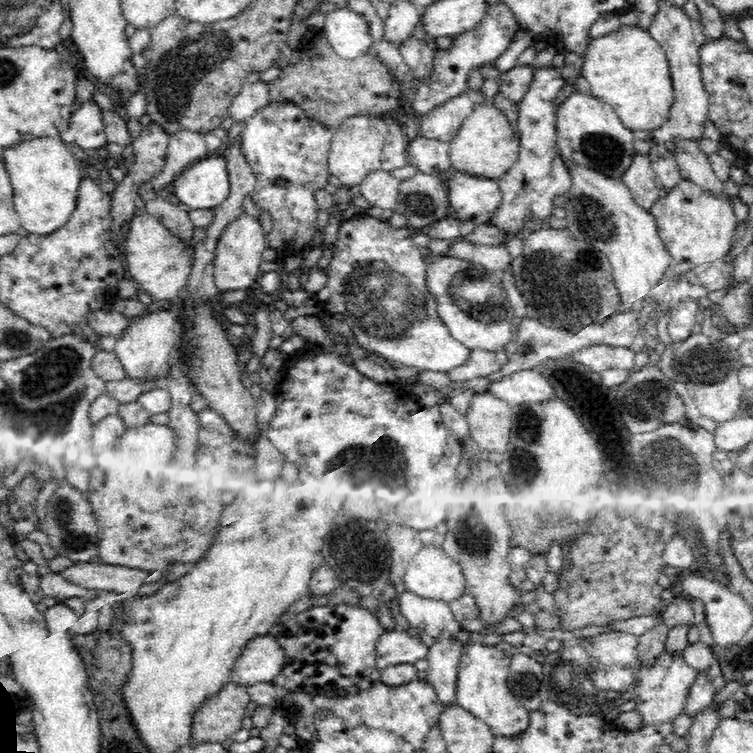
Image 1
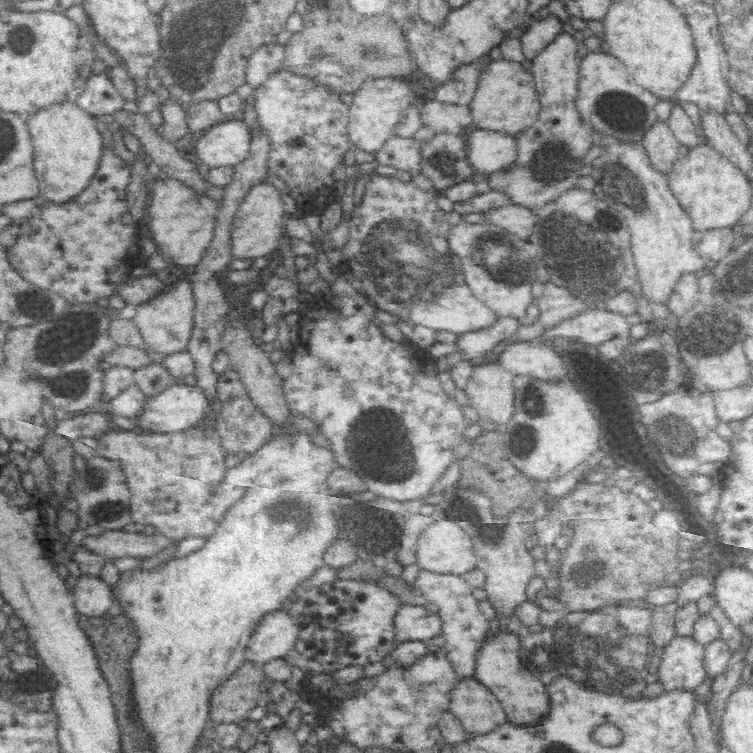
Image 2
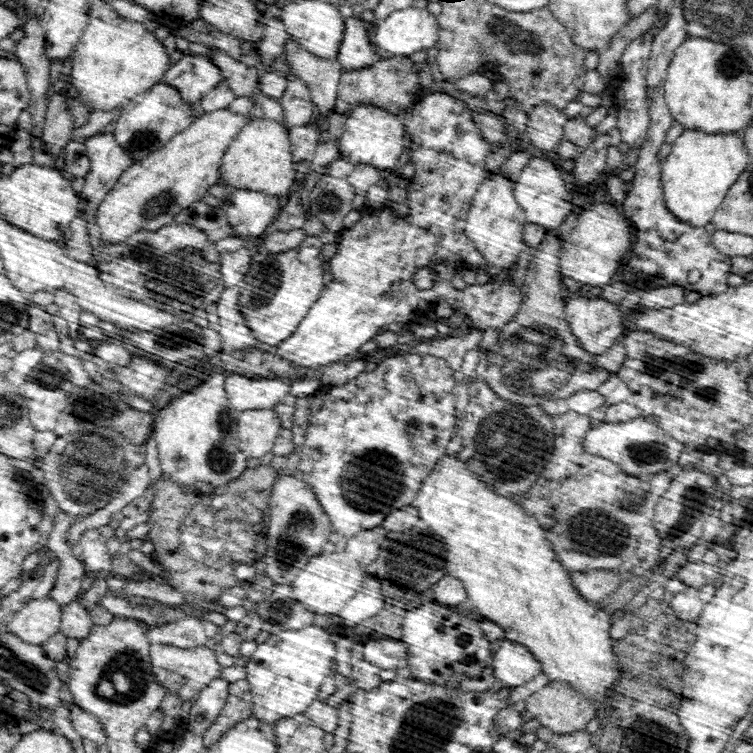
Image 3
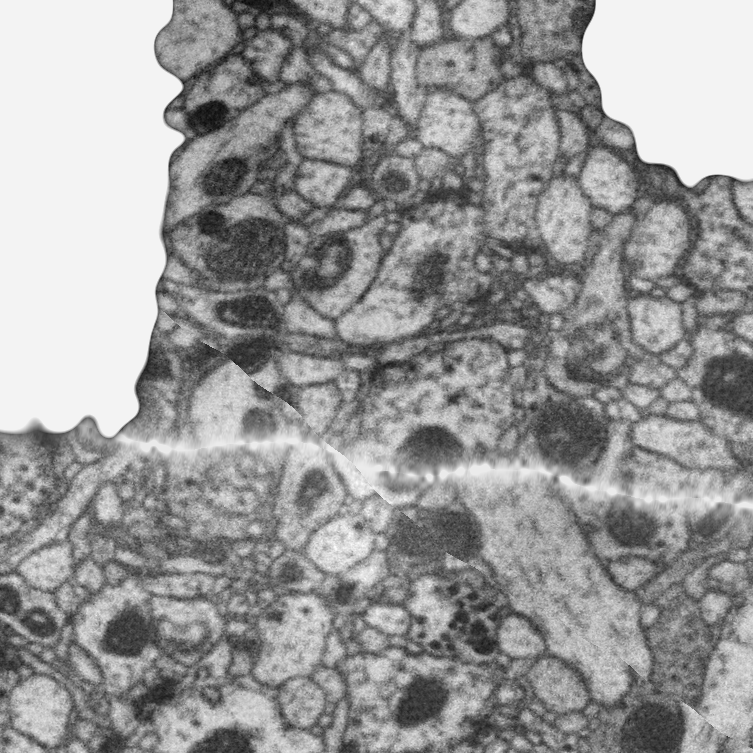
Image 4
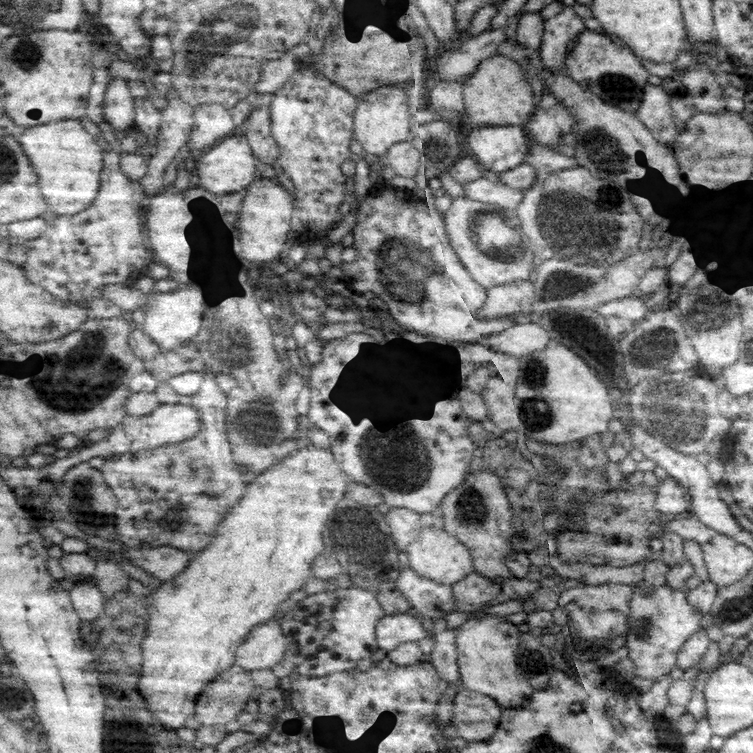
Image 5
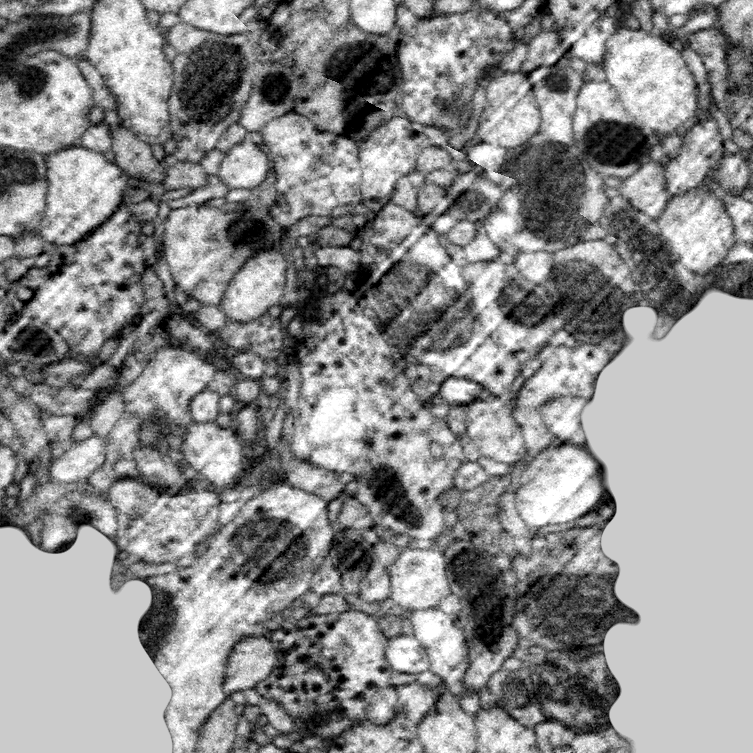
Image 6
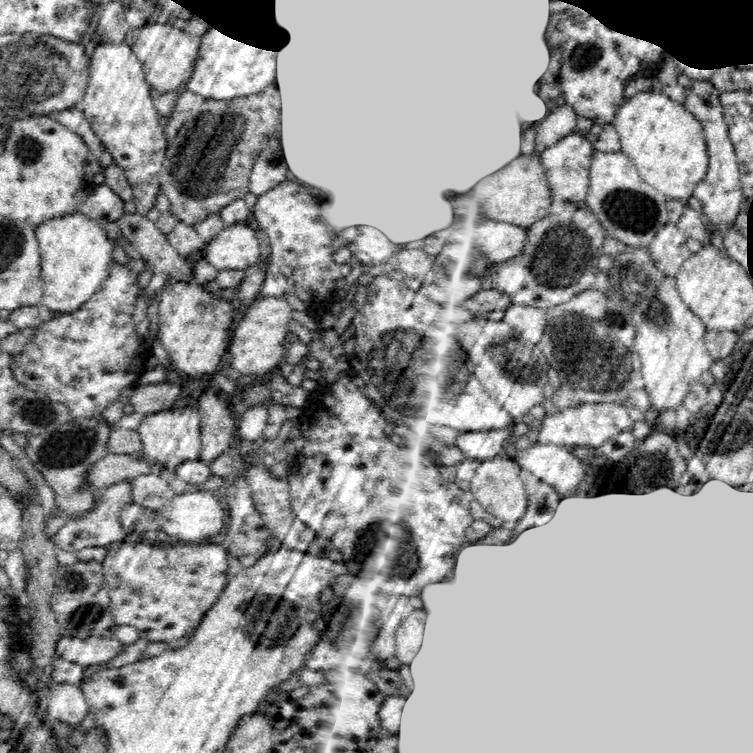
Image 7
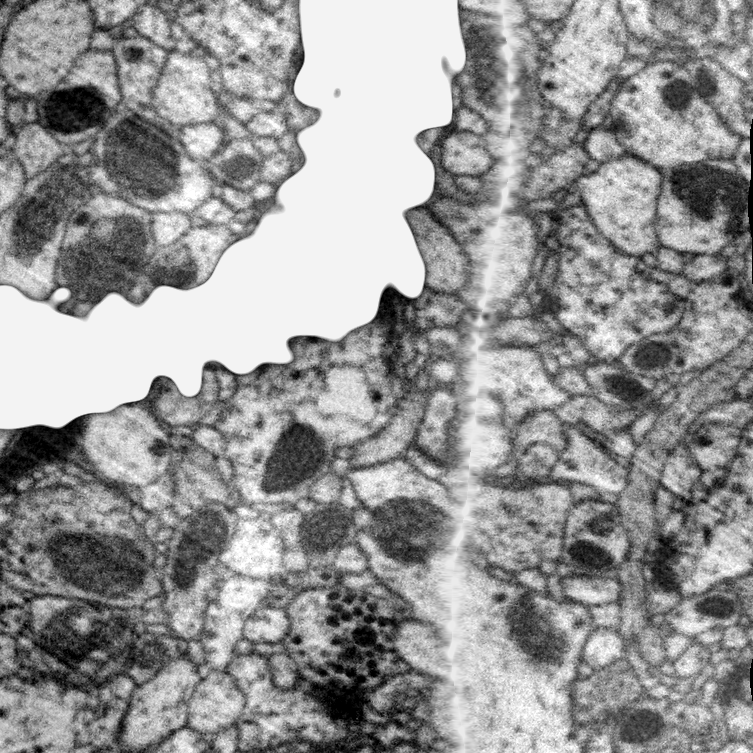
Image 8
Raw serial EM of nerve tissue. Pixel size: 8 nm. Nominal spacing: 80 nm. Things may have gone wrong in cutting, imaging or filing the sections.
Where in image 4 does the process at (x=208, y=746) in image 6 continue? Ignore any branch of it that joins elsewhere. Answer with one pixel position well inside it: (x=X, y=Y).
(x=557, y=685)

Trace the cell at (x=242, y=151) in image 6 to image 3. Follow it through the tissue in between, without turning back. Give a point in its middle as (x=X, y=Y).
(x=538, y=188)

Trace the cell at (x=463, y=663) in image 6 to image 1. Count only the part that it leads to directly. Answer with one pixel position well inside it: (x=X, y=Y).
(x=435, y=618)

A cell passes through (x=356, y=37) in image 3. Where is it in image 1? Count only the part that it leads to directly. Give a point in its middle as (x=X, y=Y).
(x=403, y=16)

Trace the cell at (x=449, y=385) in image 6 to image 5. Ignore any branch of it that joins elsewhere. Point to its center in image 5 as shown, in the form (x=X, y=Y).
(x=512, y=299)

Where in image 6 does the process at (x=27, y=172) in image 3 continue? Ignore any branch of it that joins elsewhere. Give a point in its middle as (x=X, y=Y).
(x=697, y=225)

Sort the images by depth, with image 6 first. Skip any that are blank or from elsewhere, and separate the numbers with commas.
6, 8, 7, 2, 1, 5, 4, 3

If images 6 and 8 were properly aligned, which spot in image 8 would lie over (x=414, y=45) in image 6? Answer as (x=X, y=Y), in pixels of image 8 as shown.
(x=280, y=26)

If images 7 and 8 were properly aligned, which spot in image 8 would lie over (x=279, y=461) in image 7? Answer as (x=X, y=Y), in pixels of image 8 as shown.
(x=407, y=369)

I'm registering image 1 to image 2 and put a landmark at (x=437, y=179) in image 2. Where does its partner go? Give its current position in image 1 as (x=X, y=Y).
(x=418, y=217)

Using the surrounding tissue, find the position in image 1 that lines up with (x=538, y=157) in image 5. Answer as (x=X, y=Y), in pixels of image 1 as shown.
(x=519, y=216)

